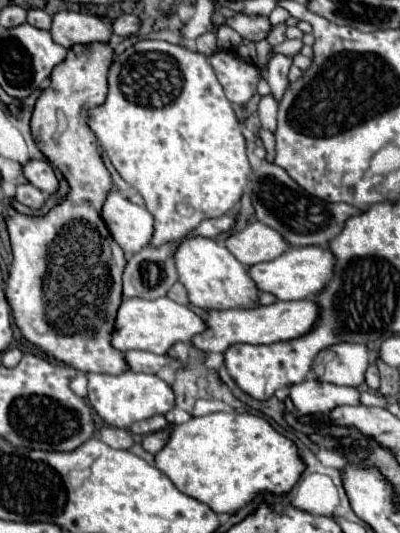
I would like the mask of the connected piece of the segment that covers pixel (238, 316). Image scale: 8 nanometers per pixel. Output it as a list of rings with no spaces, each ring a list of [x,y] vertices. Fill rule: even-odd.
[[[311,299],[303,301],[275,301],[267,307],[253,309],[225,309],[225,311],[205,311],[205,331],[193,337],[193,345],[201,351],[227,351],[229,345],[235,343],[251,343],[251,345],[269,345],[275,341],[289,341],[305,335],[317,319],[317,303]]]

